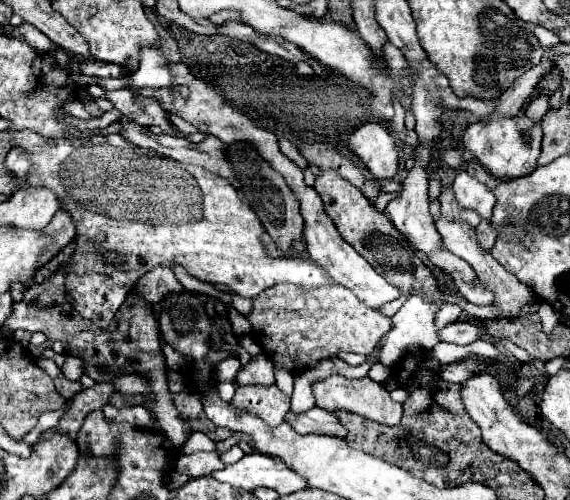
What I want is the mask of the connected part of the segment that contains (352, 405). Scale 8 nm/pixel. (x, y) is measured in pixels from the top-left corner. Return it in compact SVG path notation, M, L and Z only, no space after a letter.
M331 375L327 379L315 381L311 385L311 389L313 389L313 395L315 395L317 407L321 407L329 413L335 413L335 411L355 413L355 415L367 417L367 419L383 423L383 425L397 425L401 421L401 413L403 413L401 403L395 403L389 397L389 391L381 383L375 383L368 376L363 379L347 379L343 375Z

